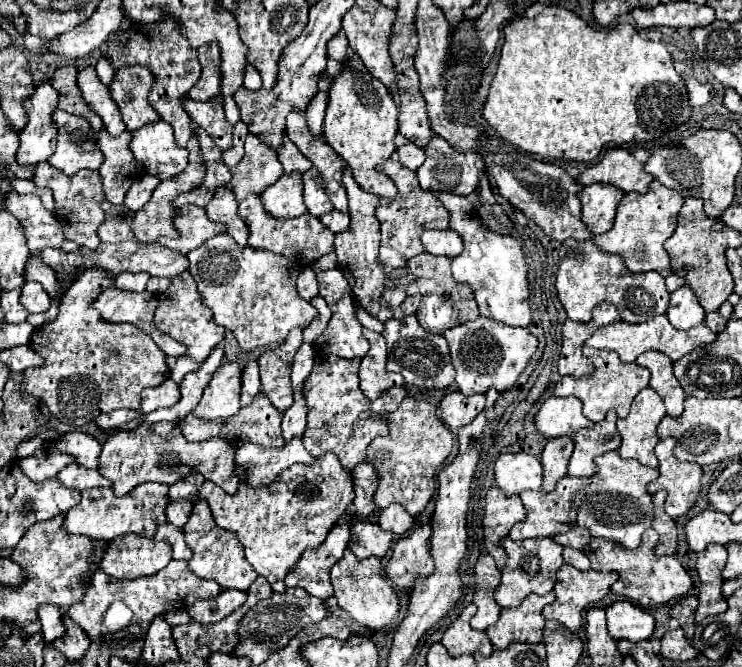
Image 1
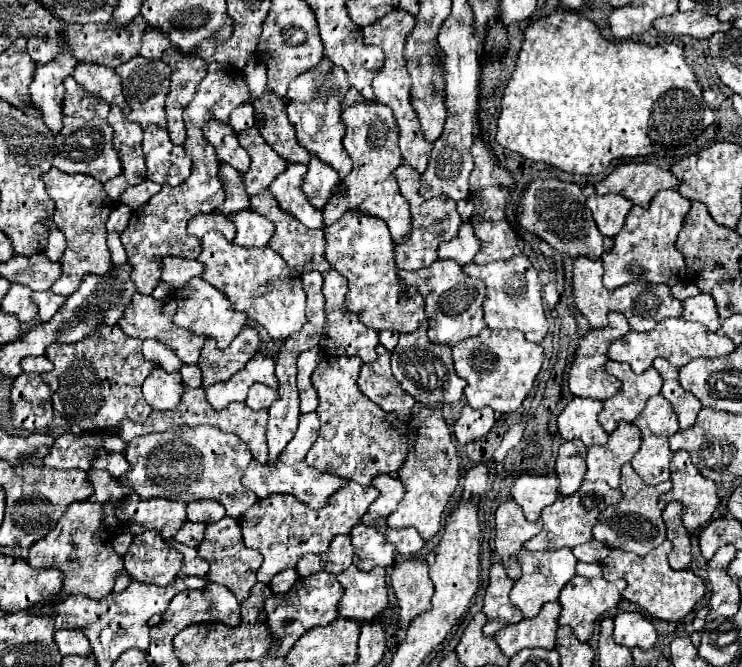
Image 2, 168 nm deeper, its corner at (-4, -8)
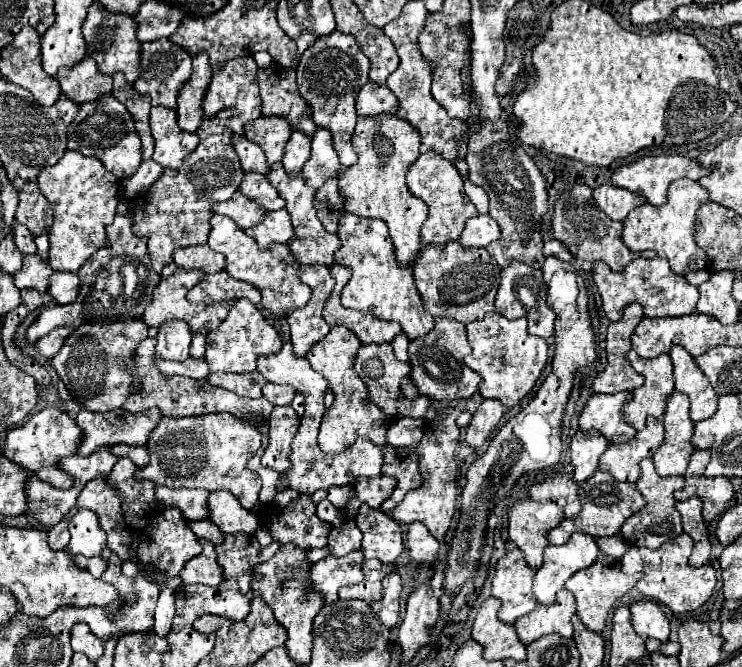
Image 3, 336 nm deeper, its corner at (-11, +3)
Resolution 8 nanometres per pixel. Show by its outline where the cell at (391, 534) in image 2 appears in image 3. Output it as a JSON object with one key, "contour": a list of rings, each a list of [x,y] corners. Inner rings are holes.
{"contour":[[[420,523],[408,525],[408,553],[418,563],[432,563],[440,545]]]}

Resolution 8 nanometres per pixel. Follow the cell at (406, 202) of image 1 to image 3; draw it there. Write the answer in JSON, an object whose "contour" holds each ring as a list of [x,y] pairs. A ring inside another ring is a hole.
{"contour":[[[422,153],[418,161],[408,169],[406,181],[408,181],[410,193],[422,199],[430,209],[428,221],[422,225],[422,241],[426,245],[432,245],[432,243],[446,245],[450,241],[456,241],[464,229],[464,223],[470,217],[478,215],[476,207],[472,205],[472,201],[466,197],[462,189],[462,177],[458,169],[438,153]]]}

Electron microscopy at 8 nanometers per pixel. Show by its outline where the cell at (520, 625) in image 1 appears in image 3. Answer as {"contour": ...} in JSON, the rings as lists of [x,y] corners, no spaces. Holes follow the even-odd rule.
{"contour":[[[568,589],[558,591],[554,605],[538,605],[532,613],[520,617],[514,627],[520,641],[526,645],[548,635],[558,633],[562,637],[572,637],[572,615],[576,613],[576,599]]]}

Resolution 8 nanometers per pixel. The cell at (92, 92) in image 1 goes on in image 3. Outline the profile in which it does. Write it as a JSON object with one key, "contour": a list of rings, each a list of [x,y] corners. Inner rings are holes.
{"contour":[[[98,1],[92,3],[88,17],[82,25],[84,41],[88,45],[88,57],[92,57],[98,63],[98,69],[102,73],[114,75],[116,71],[122,71],[128,79],[128,83],[134,83],[140,75],[140,41],[136,41],[136,21],[132,21],[132,15],[124,13],[108,13]]]}

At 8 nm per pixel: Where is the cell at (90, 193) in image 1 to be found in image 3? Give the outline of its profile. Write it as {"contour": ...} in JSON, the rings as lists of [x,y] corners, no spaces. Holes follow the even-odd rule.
{"contour":[[[66,151],[54,165],[46,167],[38,177],[40,191],[52,205],[52,231],[50,231],[50,265],[54,271],[78,273],[80,265],[92,257],[106,243],[104,227],[114,221],[120,181],[108,173],[100,159],[84,157],[76,151]]]}

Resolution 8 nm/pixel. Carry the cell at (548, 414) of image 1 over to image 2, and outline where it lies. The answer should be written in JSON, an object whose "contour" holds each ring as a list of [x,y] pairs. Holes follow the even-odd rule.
{"contour":[[[573,398],[563,412],[557,416],[557,432],[563,440],[581,440],[585,446],[605,444],[607,432],[597,424],[597,414],[601,412],[599,400]]]}

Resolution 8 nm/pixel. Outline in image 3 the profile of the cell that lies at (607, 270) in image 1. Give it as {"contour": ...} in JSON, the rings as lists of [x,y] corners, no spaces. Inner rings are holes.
{"contour":[[[652,257],[652,259],[638,258],[631,261],[621,272],[614,273],[606,263],[594,263],[594,283],[602,295],[602,309],[610,321],[620,321],[622,309],[630,303],[640,303],[644,307],[644,315],[650,319],[656,317],[678,317],[692,313],[698,301],[698,289],[672,273],[666,257]]]}

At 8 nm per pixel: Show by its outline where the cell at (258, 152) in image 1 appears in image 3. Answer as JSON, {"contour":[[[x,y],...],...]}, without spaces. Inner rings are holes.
{"contour":[[[258,117],[256,121],[244,123],[244,135],[248,141],[260,145],[266,153],[268,163],[278,163],[284,157],[284,147],[292,129],[282,117]]]}

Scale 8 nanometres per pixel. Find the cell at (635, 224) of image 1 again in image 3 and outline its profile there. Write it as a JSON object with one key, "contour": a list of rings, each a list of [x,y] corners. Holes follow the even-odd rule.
{"contour":[[[678,179],[668,189],[668,203],[662,207],[652,207],[650,203],[644,203],[624,219],[624,235],[622,241],[632,253],[638,251],[656,251],[668,257],[670,267],[678,275],[686,275],[696,269],[706,267],[706,253],[700,249],[694,241],[694,227],[696,227],[696,211],[700,205],[708,203],[708,191],[692,179]]]}

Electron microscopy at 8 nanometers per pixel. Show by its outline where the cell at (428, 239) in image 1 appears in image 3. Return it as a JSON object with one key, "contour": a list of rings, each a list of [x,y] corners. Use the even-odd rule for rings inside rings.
{"contour":[[[478,215],[468,219],[460,235],[462,245],[468,245],[468,247],[486,247],[496,239],[500,239],[498,223],[490,215]]]}

